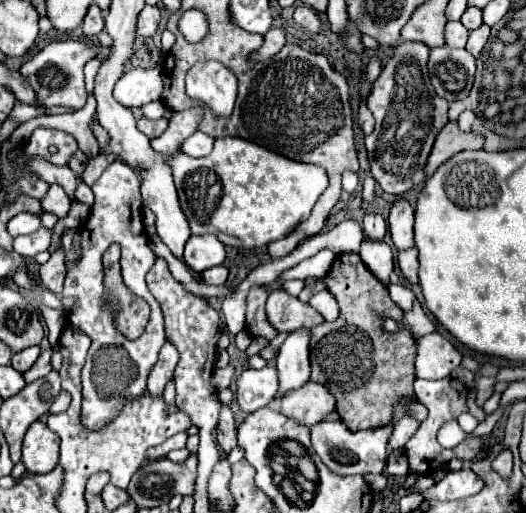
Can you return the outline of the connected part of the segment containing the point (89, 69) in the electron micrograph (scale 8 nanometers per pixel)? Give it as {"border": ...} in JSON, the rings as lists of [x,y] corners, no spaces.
{"border":[[[98,58],[88,60],[86,66],[84,66],[84,74],[86,74],[86,90],[88,90],[88,92],[92,92],[92,88],[94,88],[94,76],[96,76],[96,72],[98,72],[98,68],[100,68],[100,60],[98,60]]]}

